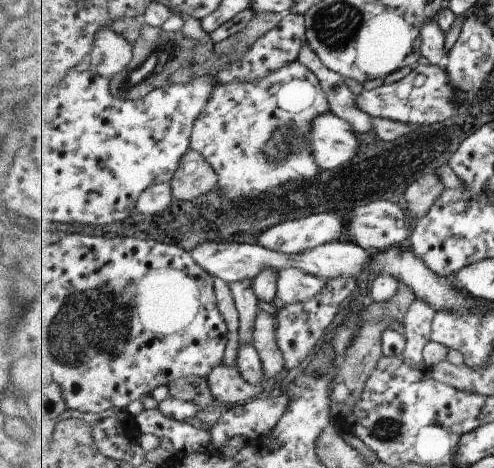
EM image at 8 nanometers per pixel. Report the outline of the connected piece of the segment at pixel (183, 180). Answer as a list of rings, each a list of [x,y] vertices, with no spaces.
[[[189,149],[171,181],[175,199],[193,200],[218,185],[218,174],[200,152]]]

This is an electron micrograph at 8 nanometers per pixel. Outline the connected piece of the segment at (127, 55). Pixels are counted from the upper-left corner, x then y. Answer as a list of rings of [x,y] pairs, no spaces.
[[[110,27],[100,30],[93,50],[87,55],[89,70],[105,78],[113,78],[127,68],[134,55],[134,43],[125,40]]]

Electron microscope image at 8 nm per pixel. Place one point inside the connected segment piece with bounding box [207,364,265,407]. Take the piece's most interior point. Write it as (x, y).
(228, 386)

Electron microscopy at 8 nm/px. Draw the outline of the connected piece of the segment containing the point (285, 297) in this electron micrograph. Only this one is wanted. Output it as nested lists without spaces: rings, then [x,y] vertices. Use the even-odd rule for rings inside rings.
[[[283,268],[278,272],[278,293],[273,307],[307,302],[327,286],[327,279],[303,272],[301,268]]]

